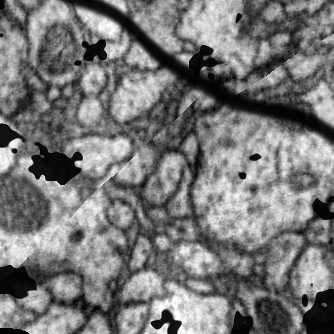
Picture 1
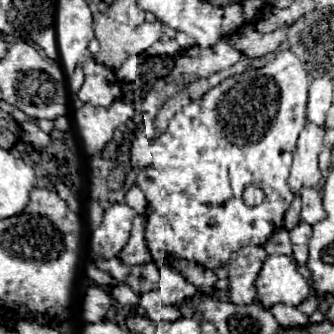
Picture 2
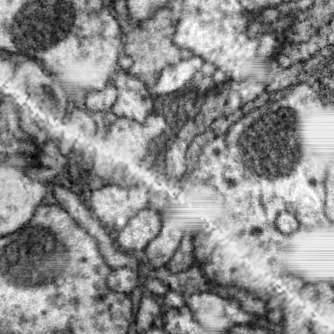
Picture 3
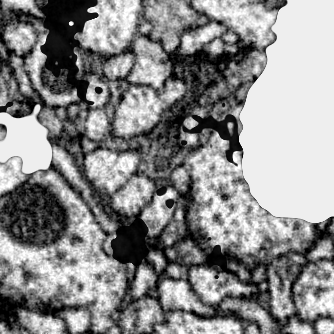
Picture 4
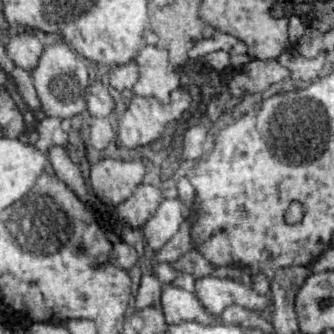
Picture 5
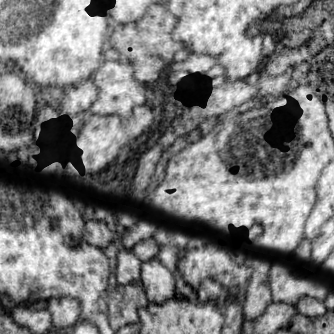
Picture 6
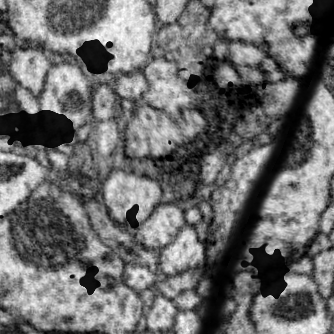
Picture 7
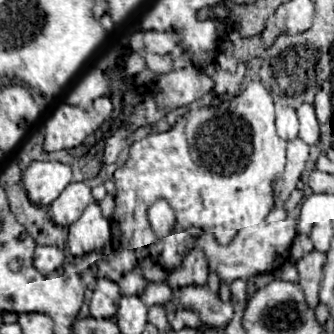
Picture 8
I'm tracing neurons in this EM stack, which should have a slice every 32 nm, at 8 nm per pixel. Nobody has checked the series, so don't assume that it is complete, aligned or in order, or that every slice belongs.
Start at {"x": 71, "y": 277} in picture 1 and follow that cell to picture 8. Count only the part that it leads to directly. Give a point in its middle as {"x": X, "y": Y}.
{"x": 38, "y": 328}

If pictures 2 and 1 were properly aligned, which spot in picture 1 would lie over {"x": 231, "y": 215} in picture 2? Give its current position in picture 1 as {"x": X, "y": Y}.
{"x": 276, "y": 199}

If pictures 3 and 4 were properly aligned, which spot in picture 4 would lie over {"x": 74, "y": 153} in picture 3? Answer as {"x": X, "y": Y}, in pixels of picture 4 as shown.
{"x": 69, "y": 117}

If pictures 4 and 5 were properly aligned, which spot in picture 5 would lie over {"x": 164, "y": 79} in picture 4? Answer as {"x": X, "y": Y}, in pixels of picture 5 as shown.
{"x": 169, "y": 89}

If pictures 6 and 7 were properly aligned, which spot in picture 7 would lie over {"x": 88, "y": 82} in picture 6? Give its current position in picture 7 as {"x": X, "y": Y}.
{"x": 138, "y": 74}

